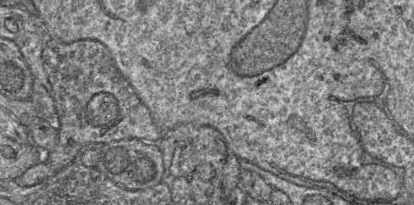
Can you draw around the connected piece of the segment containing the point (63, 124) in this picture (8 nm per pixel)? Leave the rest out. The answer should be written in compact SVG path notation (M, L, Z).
M47 38L42 59L53 90L58 129L57 144L50 152L44 153L43 161L55 172L74 162L80 150L90 143L122 139L158 143L161 139L163 131L156 126L149 109L121 75L103 43L88 39L63 43Z

